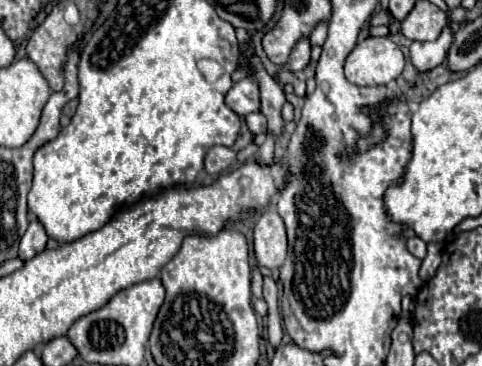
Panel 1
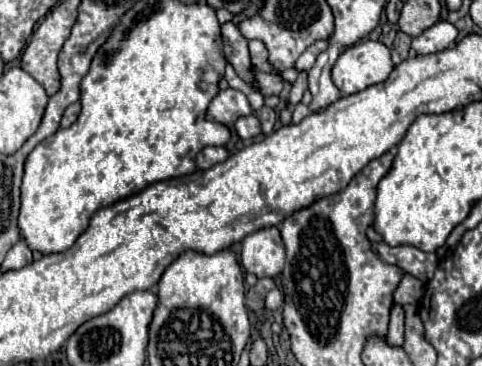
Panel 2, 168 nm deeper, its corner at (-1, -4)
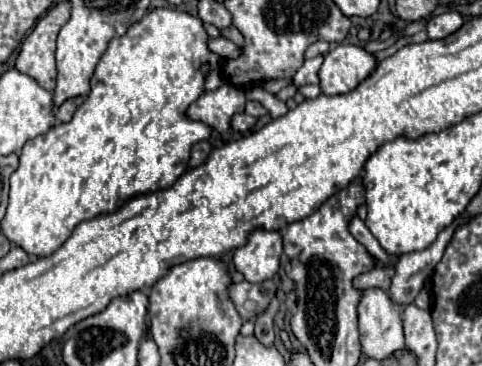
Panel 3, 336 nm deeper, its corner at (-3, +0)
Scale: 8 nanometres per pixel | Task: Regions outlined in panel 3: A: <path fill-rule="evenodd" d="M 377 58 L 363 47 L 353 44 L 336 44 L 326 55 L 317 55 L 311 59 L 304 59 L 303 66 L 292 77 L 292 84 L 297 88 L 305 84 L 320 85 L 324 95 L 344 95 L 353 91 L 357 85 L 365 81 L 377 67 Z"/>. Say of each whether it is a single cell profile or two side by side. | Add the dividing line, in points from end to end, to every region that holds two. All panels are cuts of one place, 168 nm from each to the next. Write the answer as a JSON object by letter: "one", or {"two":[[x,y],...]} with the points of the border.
{"A":{"two":[[324,55],[318,68],[320,84]]}}

